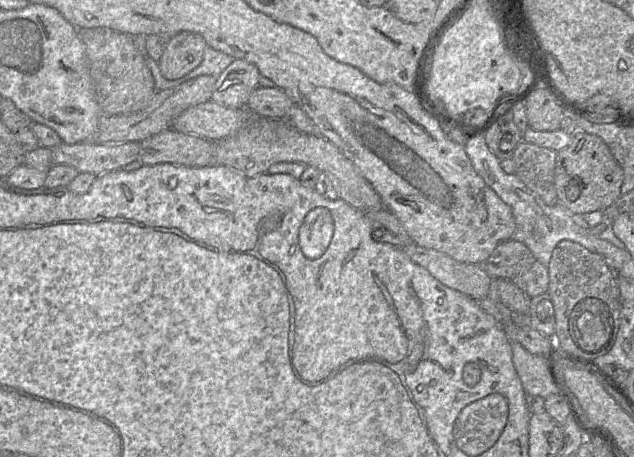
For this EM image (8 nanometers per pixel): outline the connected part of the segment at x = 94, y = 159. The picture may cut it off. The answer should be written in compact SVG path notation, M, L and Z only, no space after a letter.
M129 141L117 144L101 144L95 142L82 142L59 145L49 148L52 152L53 164L68 164L75 167L79 173L88 172L99 176L105 172L122 169L125 165L135 161L140 154L140 142Z

